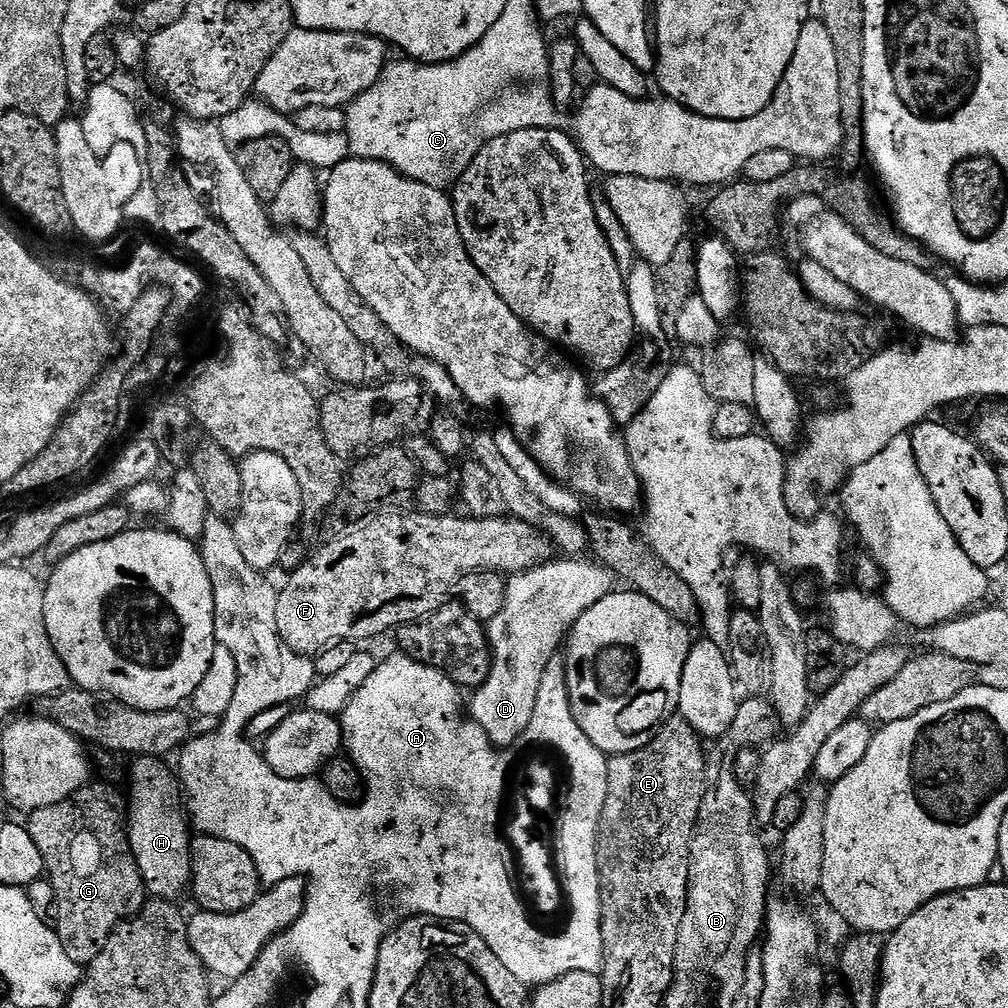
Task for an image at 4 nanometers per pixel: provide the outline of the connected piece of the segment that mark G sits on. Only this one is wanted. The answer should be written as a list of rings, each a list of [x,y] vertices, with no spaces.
[[[92,782],[83,790],[75,792],[69,800],[39,808],[26,820],[28,833],[40,844],[52,885],[58,891],[63,918],[56,930],[66,943],[72,960],[81,966],[92,964],[98,954],[103,952],[116,929],[139,914],[148,902],[144,876],[137,865],[132,843],[123,838],[127,831],[128,800],[125,795],[120,796],[120,792],[119,787]]]

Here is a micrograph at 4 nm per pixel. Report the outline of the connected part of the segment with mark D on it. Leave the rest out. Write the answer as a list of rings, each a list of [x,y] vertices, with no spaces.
[[[556,558],[529,572],[515,573],[508,580],[508,598],[504,608],[494,619],[487,621],[486,631],[494,651],[494,663],[480,693],[472,700],[471,719],[484,727],[485,732],[498,746],[512,746],[523,737],[524,731],[532,725],[536,713],[536,703],[544,672],[548,664],[557,659],[560,643],[569,639],[572,627],[602,598],[617,591],[618,577],[616,573],[605,568],[600,562],[591,564],[588,558]]]

